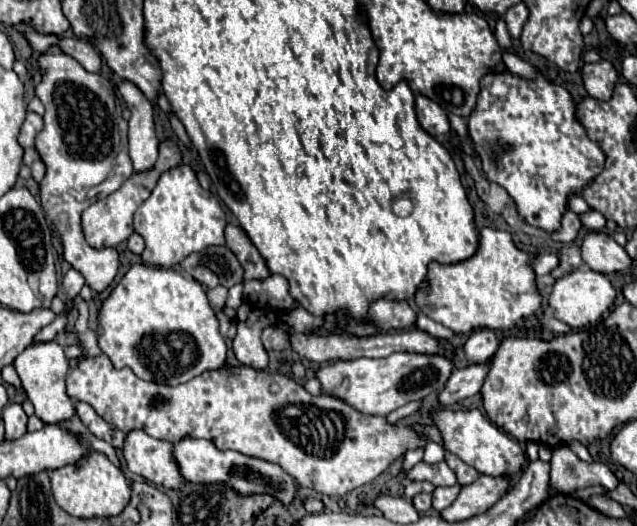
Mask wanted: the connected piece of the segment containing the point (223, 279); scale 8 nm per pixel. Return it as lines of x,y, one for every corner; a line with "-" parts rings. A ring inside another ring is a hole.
208,246
200,252
194,252
180,262
180,268
206,288
214,288
218,284
230,288
236,282
244,282
240,262
226,246

